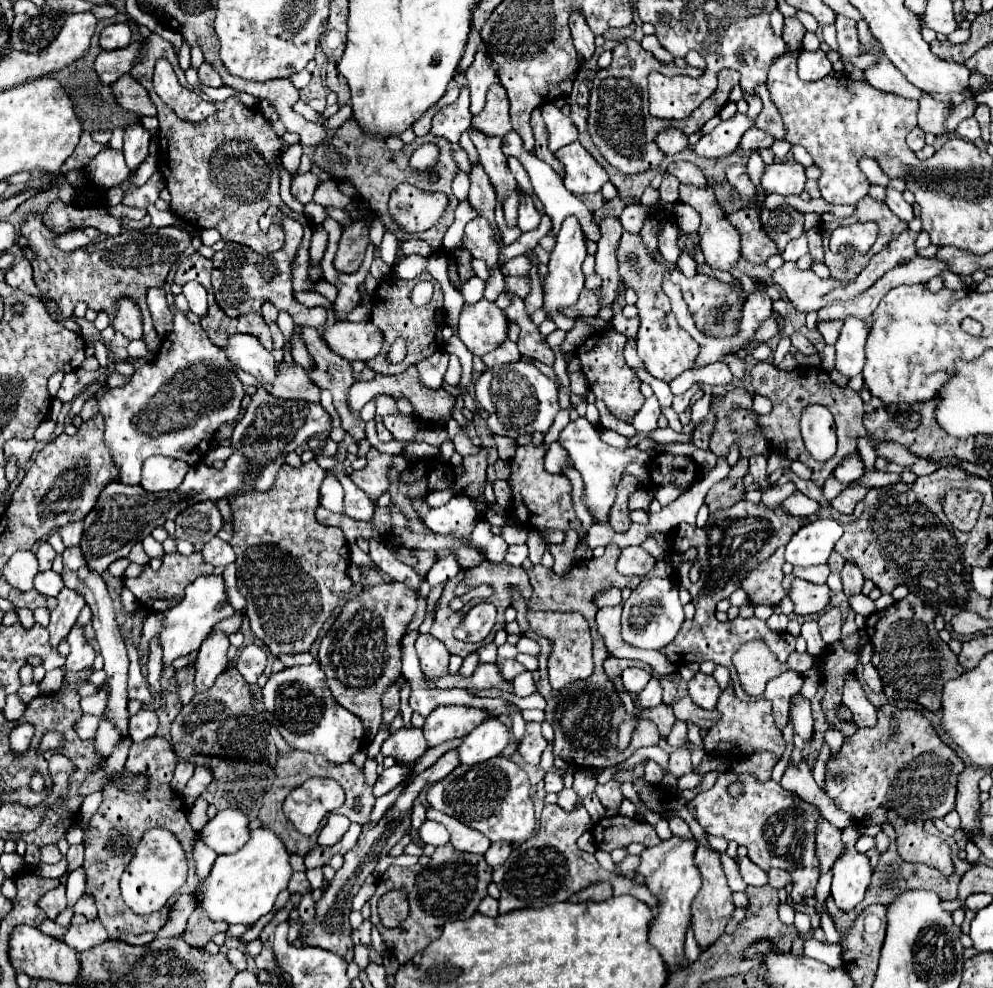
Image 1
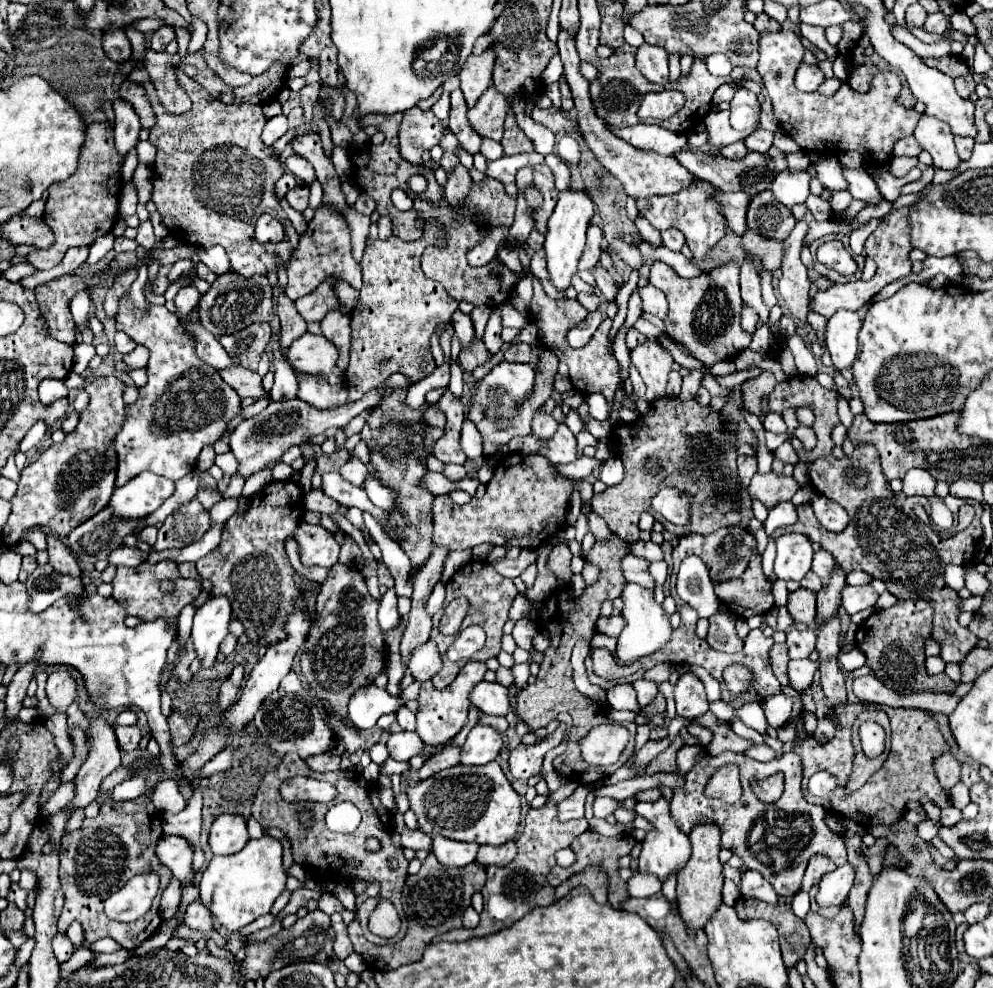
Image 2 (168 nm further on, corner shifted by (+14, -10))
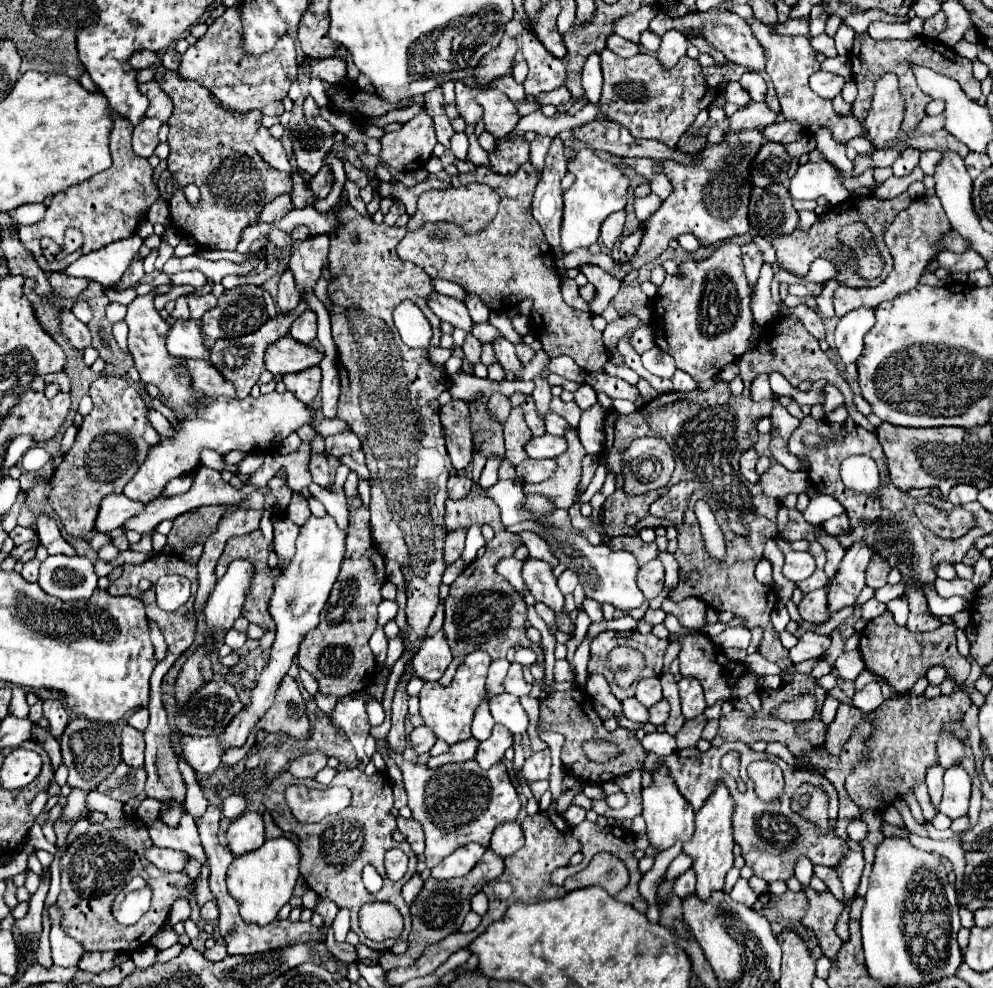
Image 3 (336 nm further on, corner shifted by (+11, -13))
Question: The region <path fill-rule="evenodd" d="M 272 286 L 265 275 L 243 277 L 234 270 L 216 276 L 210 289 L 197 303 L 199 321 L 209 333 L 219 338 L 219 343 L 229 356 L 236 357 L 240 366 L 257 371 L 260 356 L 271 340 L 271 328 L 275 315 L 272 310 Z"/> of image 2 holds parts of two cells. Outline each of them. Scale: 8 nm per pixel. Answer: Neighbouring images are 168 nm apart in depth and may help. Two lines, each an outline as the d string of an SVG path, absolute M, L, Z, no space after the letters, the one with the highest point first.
M234 270L218 274L210 284L209 291L204 293L200 302L197 303L197 312L200 317L198 322L216 338L242 331L254 322L270 324L275 318L272 310L272 289L265 275L252 275L247 278Z
M254 322L248 327L219 337L219 343L226 349L229 356L236 357L240 366L257 371L260 356L271 340L271 325L265 322Z

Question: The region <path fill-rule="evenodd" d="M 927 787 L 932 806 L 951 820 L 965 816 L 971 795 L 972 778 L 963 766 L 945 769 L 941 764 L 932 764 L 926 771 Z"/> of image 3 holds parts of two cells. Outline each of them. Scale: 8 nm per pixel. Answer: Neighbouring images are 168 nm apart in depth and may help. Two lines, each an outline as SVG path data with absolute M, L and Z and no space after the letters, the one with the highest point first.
M932 764L929 766L926 771L926 780L927 787L929 788L929 796L932 802L932 806L936 810L939 809L939 803L941 803L942 795L944 791L944 773L946 769L941 766L941 764Z
M954 766L944 773L944 791L939 813L945 814L951 820L965 816L968 811L971 795L972 778L965 772L963 766Z

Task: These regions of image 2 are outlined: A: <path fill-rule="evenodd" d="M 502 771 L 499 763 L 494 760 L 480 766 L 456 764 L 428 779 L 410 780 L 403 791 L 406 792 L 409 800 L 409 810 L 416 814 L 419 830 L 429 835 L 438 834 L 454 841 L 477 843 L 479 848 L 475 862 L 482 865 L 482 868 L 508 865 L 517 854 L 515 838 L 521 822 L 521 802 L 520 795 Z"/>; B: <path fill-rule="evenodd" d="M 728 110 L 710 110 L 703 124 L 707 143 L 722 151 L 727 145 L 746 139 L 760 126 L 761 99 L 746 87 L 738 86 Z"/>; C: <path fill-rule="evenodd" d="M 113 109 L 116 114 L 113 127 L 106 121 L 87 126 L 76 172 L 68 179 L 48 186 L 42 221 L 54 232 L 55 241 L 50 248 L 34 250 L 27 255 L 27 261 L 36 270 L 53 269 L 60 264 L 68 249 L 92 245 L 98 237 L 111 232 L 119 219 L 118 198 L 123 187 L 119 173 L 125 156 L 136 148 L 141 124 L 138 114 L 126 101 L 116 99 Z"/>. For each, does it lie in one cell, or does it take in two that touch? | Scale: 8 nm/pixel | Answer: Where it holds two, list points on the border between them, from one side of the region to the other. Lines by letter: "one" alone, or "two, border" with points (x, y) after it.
A: two, border (514, 840), (508, 840), (498, 845), (483, 844), (479, 846)
B: one
C: two, border (112, 127), (113, 145), (124, 156)

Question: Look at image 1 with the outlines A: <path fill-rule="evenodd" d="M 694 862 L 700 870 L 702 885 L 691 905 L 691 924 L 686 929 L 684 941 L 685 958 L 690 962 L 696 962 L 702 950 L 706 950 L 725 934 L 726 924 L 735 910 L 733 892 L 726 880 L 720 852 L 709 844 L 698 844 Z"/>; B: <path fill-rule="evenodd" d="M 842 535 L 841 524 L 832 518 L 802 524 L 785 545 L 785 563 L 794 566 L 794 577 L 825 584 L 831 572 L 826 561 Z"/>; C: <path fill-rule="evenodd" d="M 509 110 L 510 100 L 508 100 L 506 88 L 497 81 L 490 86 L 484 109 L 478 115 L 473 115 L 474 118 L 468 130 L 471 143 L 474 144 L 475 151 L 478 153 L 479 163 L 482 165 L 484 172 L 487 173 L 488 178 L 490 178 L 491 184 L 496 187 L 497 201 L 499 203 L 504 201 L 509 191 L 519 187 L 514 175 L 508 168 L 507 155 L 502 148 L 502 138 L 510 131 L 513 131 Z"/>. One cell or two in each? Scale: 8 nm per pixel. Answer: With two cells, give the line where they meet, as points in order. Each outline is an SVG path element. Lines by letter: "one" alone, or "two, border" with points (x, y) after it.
A: two, border (690, 925), (697, 944), (703, 949)
B: two, border (825, 564), (820, 563), (794, 568)
C: two, border (471, 127), (474, 126), (487, 134), (496, 135), (501, 138)

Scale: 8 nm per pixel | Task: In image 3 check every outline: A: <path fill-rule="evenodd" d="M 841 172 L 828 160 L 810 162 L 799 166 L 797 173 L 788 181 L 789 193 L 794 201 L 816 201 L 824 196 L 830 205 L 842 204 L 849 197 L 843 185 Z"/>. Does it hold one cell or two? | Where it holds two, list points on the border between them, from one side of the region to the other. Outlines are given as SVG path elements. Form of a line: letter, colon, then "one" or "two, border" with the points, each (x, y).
A: one

